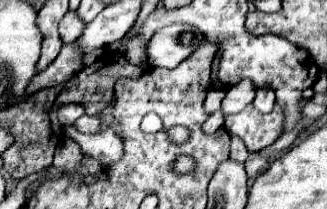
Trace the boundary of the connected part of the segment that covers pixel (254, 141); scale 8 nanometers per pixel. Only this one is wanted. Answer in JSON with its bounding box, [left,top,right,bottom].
[225,106,285,152]

